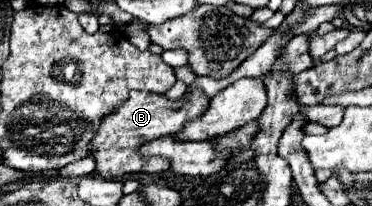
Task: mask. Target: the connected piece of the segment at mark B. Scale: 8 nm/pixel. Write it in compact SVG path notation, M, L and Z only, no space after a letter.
M131 91L131 95L115 107L115 111L107 113L101 119L99 129L95 131L89 147L89 157L97 161L93 175L103 179L117 179L129 173L163 173L167 171L167 159L163 157L141 157L137 155L137 147L145 141L159 139L163 135L171 135L183 129L183 123L199 117L207 109L209 101L203 93L195 93L187 103L167 101L163 95L147 93L147 91Z

